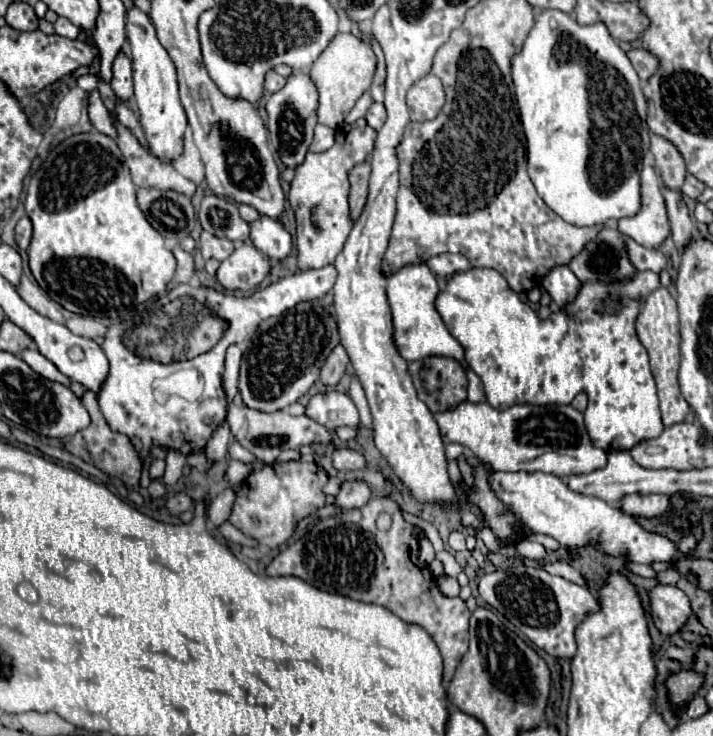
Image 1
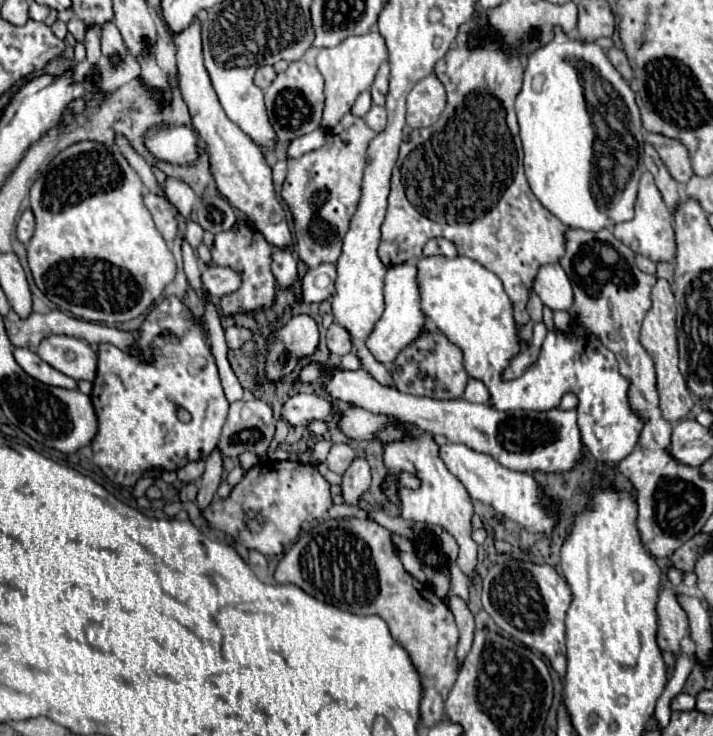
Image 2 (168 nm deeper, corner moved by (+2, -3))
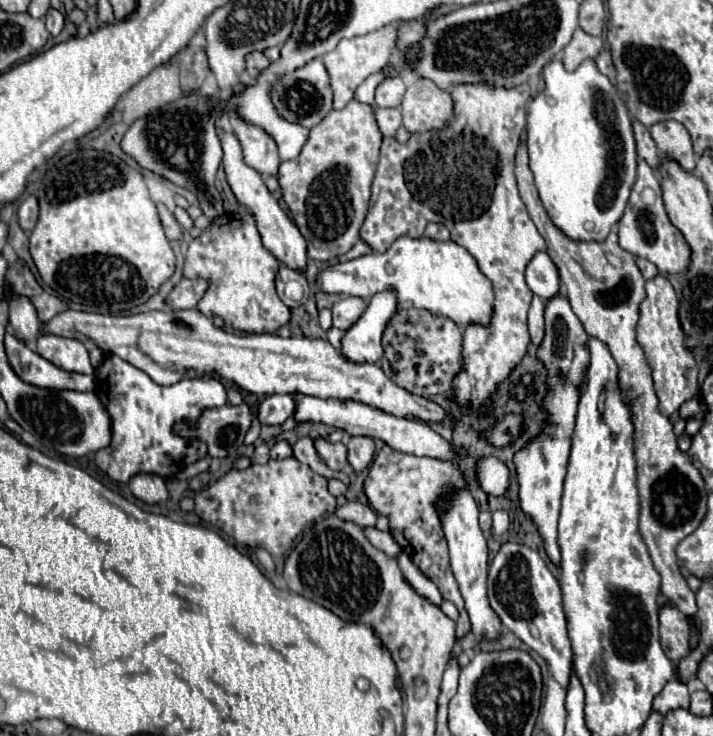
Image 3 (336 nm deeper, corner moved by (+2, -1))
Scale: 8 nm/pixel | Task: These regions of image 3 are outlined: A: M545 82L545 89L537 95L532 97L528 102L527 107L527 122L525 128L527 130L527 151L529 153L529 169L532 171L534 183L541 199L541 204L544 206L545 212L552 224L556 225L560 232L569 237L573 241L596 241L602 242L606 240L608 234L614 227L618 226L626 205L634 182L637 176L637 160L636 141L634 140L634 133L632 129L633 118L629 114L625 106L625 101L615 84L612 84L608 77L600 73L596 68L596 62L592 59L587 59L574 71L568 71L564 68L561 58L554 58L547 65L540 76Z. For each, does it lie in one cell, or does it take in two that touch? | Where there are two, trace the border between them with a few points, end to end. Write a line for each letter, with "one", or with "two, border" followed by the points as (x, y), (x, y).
A: one

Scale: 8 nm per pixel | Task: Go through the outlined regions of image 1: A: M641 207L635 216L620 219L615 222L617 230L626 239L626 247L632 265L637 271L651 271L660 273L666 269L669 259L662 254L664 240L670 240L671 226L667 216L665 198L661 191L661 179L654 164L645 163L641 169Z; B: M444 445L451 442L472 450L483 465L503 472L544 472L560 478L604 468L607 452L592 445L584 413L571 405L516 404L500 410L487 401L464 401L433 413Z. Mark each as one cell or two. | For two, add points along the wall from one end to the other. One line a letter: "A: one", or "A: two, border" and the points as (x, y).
A: two, border (625, 237), (630, 237), (648, 248), (661, 248)
B: one

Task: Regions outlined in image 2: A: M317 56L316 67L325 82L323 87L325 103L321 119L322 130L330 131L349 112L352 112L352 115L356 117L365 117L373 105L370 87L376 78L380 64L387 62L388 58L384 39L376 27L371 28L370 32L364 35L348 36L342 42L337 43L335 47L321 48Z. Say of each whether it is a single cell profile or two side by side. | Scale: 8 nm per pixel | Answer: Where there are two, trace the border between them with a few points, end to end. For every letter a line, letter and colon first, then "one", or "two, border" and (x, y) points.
A: two, border (368, 90), (364, 90), (355, 99), (351, 106), (351, 111)

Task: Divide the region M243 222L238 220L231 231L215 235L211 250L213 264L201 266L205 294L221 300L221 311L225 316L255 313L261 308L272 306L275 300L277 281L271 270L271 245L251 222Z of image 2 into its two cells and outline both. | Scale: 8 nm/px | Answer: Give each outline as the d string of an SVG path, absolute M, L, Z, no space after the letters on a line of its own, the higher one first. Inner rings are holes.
M238 220L231 231L215 235L214 245L211 250L213 264L232 267L232 269L240 271L243 275L240 289L220 299L221 311L225 316L237 316L245 312L255 313L261 308L272 306L275 300L274 294L277 281L271 270L271 245L251 222L246 220L243 220L243 222Z
M215 264L201 266L201 280L205 294L216 299L238 291L242 285L242 279L242 273L235 271L232 267Z

